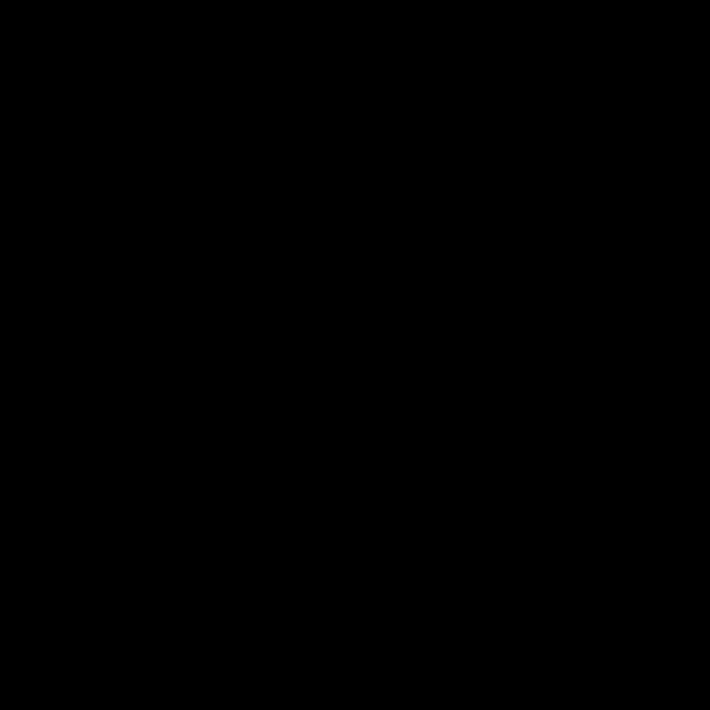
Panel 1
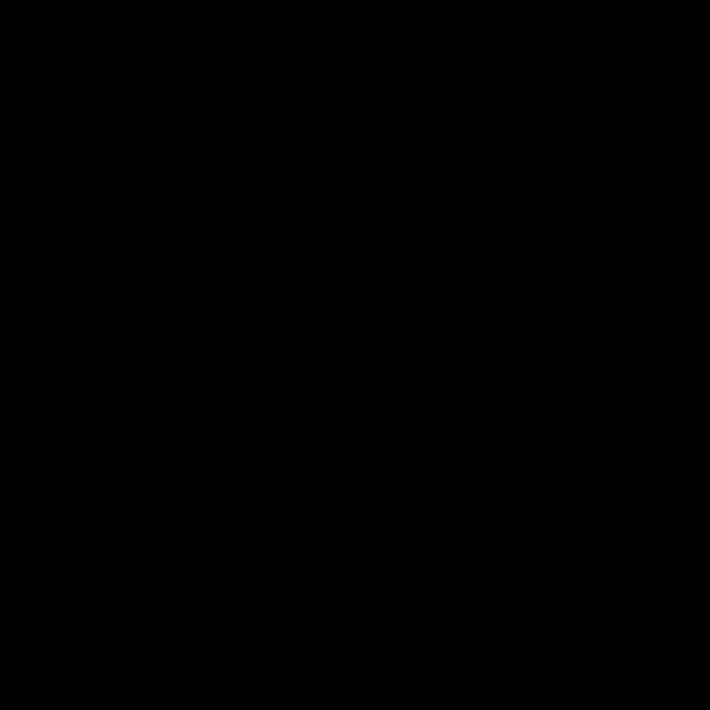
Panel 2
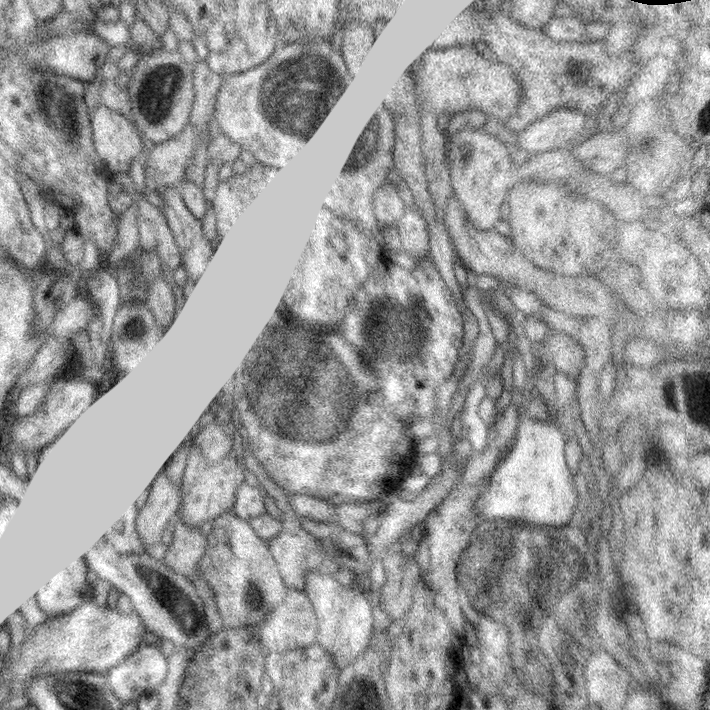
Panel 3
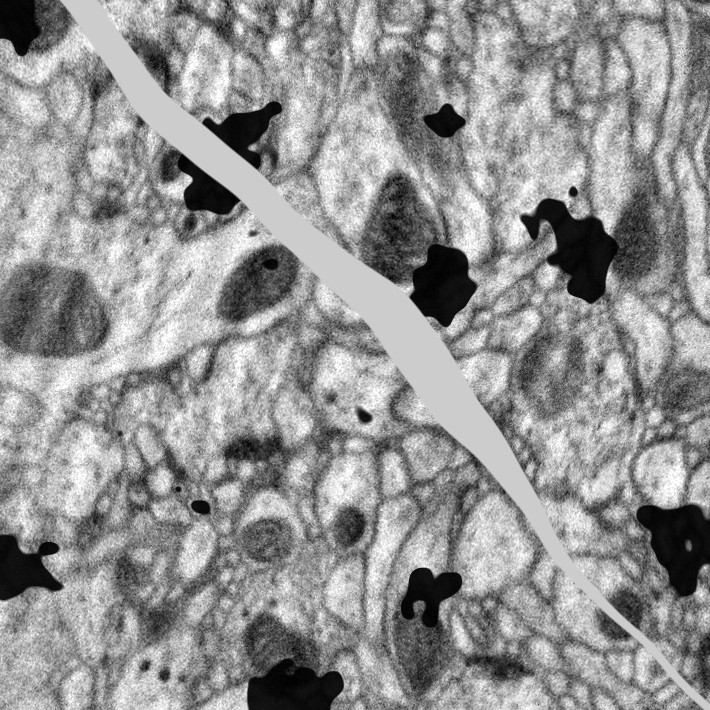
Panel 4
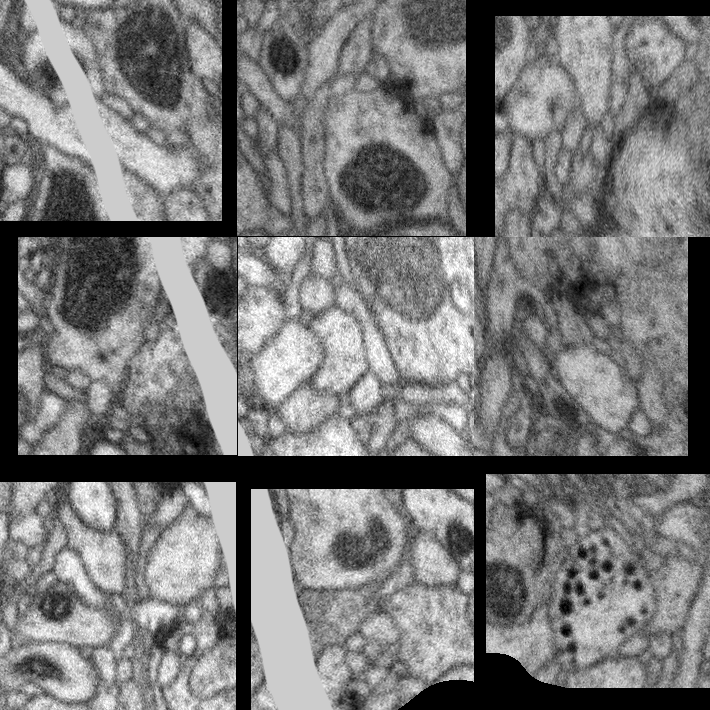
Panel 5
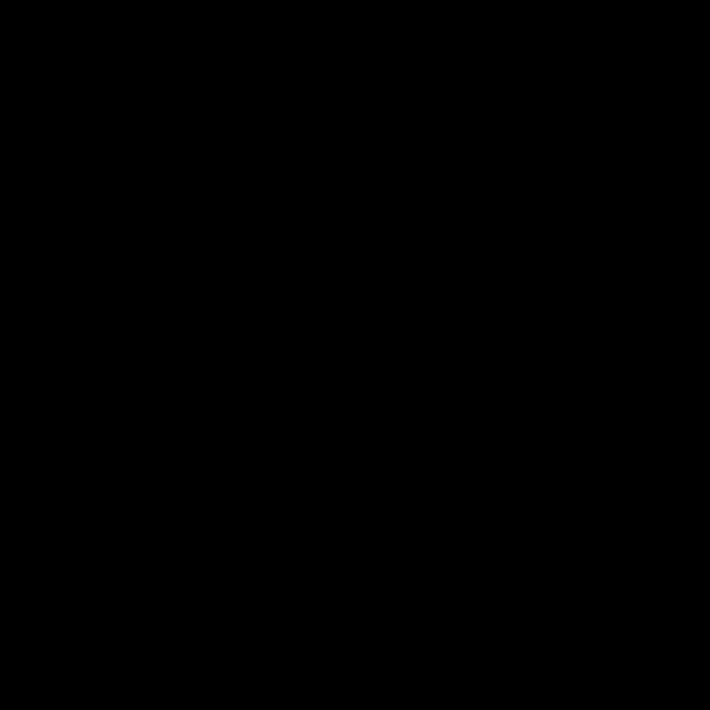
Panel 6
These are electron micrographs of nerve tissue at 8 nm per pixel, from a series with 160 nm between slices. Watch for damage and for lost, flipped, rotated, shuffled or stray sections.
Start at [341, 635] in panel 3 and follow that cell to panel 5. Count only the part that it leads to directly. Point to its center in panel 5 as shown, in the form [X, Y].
[436, 510]

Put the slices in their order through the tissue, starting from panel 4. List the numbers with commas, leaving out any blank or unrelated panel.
4, 5, 3

